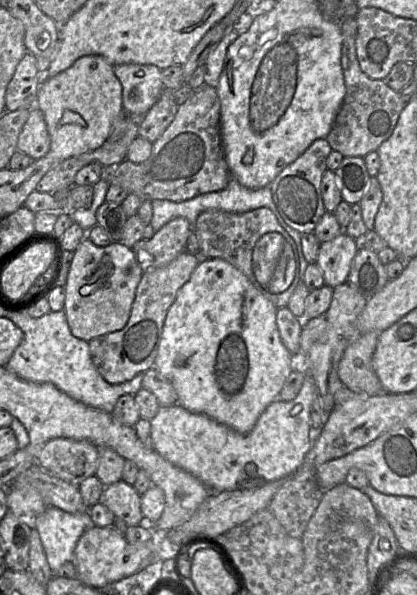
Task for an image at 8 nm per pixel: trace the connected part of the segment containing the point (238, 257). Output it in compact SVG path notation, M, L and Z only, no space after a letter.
M267 207L257 208L245 213L207 210L202 212L196 221L195 233L199 240L199 253L195 256L198 262L209 258L225 260L254 282L253 249L260 237L269 232L278 232L287 241L290 238L283 230L275 213Z

